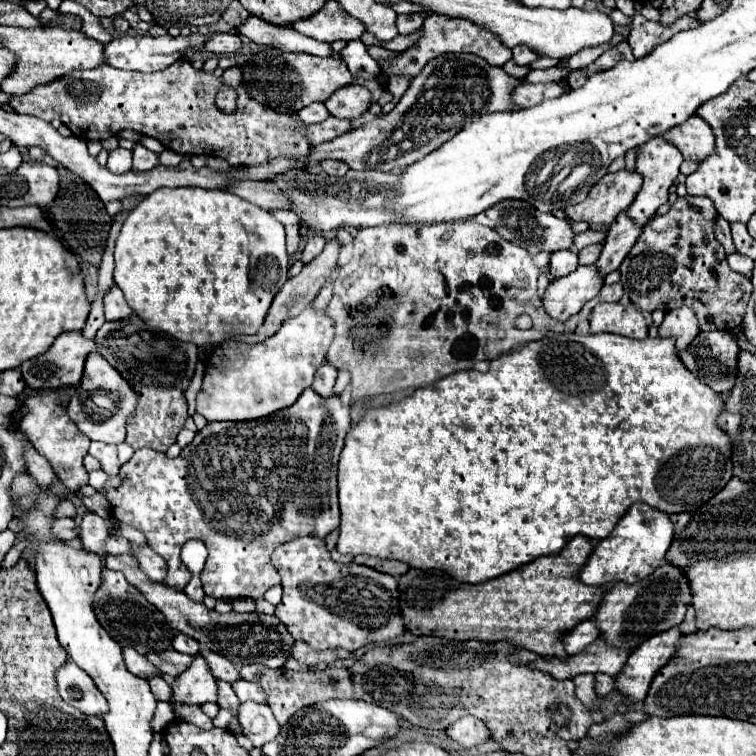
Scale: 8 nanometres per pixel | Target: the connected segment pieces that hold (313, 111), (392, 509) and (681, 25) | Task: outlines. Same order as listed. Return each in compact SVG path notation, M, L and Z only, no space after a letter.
M311 103L311 105L303 107L301 111L297 111L297 117L299 117L303 123L311 125L311 123L321 123L321 121L325 121L325 119L329 117L329 111L327 111L327 107L325 107L323 103Z
M559 333L559 335L553 335L553 337L545 337L541 341L533 341L533 343L527 343L523 349L519 351L513 351L513 353L507 353L507 355L501 355L497 357L493 363L491 363L491 369L487 373L481 373L481 371L457 371L457 373L451 373L443 379L439 379L433 387L425 387L425 389L417 389L413 395L401 399L399 403L391 403L387 407L379 407L379 409L373 409L373 411L367 411L367 415L359 421L359 425L355 425L349 435L345 437L345 447L343 447L343 453L339 457L339 471L337 471L337 477L339 477L339 505L341 505L341 535L339 535L339 541L337 541L337 549L339 553L351 553L351 555L371 555L371 557L379 557L379 559L397 559L397 561L403 561L407 563L409 567L417 567L417 569L439 569L439 571L445 571L447 575L451 575L453 579L459 579L459 581L465 581L465 583L483 583L483 581L489 581L489 579L495 579L499 575L505 575L513 569L519 569L523 565L527 565L529 561L537 559L537 557L543 557L543 555L555 555L559 553L569 539L573 539L575 535L583 535L583 537L589 537L589 539L605 539L613 527L617 525L617 521L629 511L629 507L633 505L633 499L635 503L641 501L641 503L647 503L667 515L671 513L685 513L689 509L697 509L701 507L703 503L707 503L713 495L717 495L725 485L727 481L733 477L733 461L731 461L731 443L729 443L729 437L727 433L717 425L717 417L719 413L723 411L725 407L725 401L723 401L723 395L721 393L715 393L711 387L707 387L705 383L701 383L679 359L679 353L675 349L675 339L651 339L651 337L645 337L643 341L637 341L637 339L629 339L629 337L623 337L623 335L613 335L613 333L599 333L599 335L577 335L577 333Z
M635 13L635 19L631 23L631 33L629 33L629 45L633 49L635 57L645 57L647 53L651 53L659 43L671 39L675 33L679 33L681 29L693 29L699 23L685 15L681 19L677 19L677 23L671 25L663 25L659 21L649 21L645 19L641 13Z

